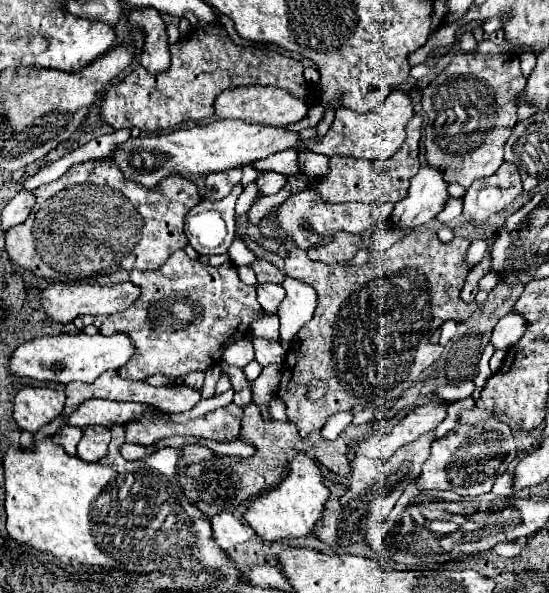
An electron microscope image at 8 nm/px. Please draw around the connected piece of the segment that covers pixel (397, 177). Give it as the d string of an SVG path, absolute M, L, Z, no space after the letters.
M414 115L412 121L408 121L406 129L406 141L404 147L396 153L396 157L388 161L364 161L364 159L352 159L352 157L332 157L330 159L330 171L322 177L322 183L318 183L316 191L322 195L328 203L398 203L406 197L410 179L418 173L418 143L420 143L420 115Z

